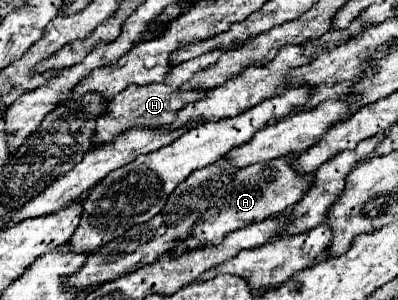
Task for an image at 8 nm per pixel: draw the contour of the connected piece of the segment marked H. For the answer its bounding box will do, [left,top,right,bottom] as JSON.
[93,49,223,147]

